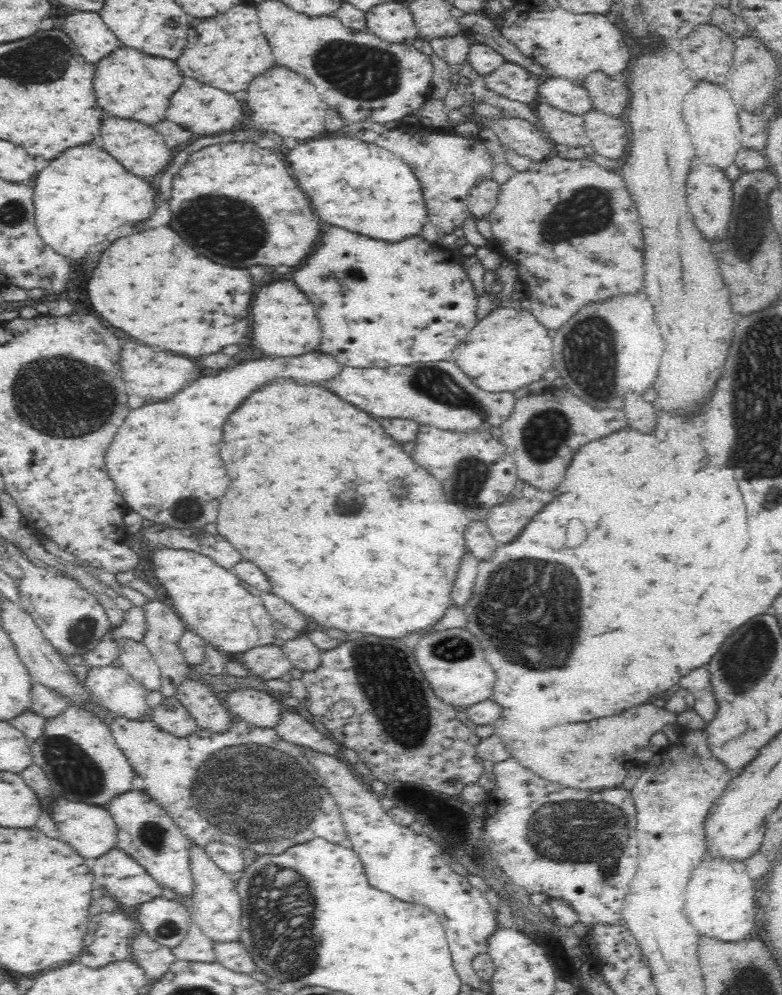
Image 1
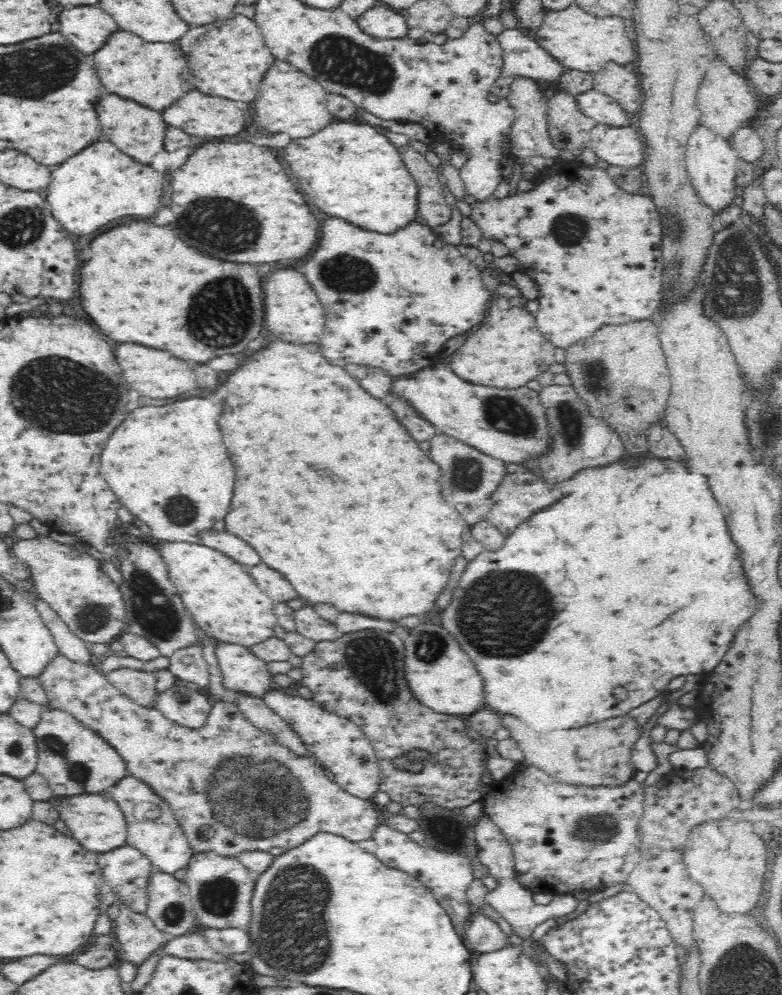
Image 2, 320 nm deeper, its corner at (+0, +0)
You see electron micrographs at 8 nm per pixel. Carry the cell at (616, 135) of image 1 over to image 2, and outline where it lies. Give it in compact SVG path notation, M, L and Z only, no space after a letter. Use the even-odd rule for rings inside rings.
M595 123L590 131L590 148L610 165L642 167L643 139L628 124Z

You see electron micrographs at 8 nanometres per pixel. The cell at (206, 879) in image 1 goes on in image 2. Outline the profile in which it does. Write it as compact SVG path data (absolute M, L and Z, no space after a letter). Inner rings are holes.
M212 851L193 853L184 869L184 882L200 929L247 928L251 921L252 892L257 881L255 874L244 868L236 857L224 857Z

